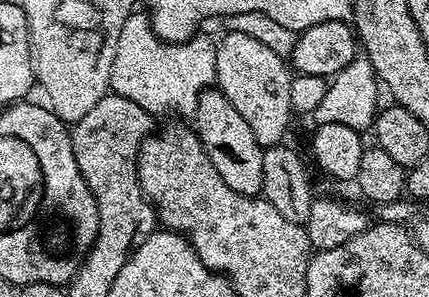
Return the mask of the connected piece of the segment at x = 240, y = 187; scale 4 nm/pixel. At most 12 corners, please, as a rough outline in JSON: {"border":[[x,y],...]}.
{"border":[[221,91],[200,98],[196,133],[235,193],[260,196],[263,148]]}

